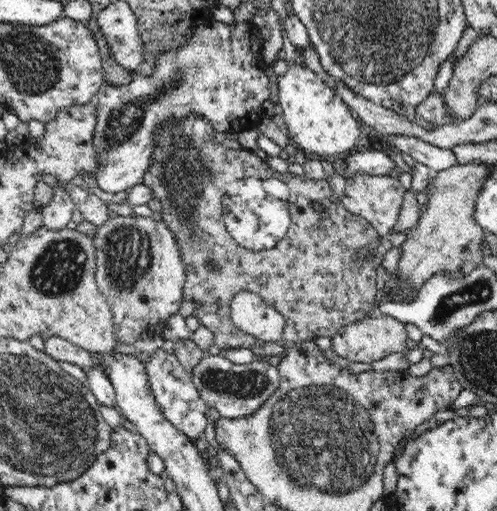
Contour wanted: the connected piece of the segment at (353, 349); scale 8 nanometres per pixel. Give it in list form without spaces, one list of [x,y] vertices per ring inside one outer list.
[[[381,314],[381,317],[369,315],[362,321],[347,325],[332,337],[332,348],[339,357],[345,357],[353,363],[373,363],[391,353],[403,351],[407,343],[406,327],[394,317]]]

